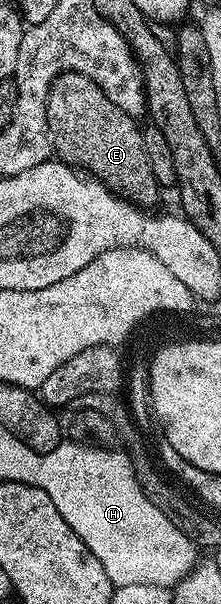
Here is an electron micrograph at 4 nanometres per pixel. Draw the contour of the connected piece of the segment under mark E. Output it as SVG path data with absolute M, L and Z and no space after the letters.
M72 71L58 75L51 82L47 110L59 151L71 167L88 167L94 178L128 204L140 203L147 207L161 194L159 182L153 177L153 165L149 165L145 153L140 124L135 124L138 123L136 116L113 105L89 77Z

